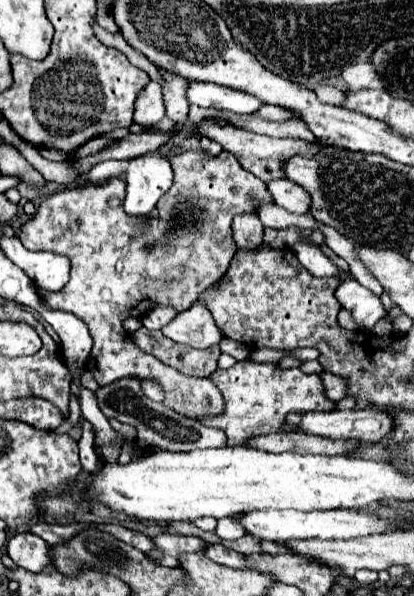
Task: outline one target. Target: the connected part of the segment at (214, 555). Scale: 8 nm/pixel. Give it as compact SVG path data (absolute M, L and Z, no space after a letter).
M207 545L203 551L211 561L219 563L219 565L227 565L227 567L235 567L235 569L245 569L245 557L233 549L227 549L223 545Z

